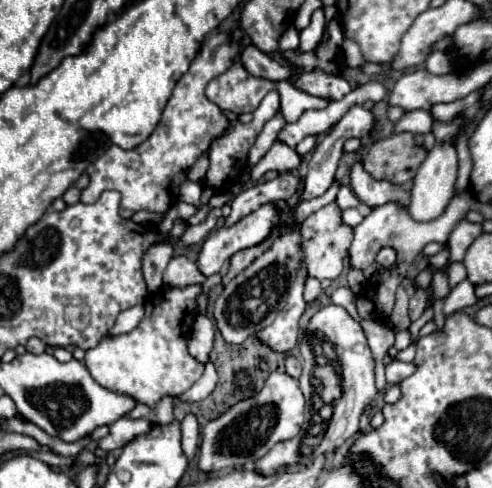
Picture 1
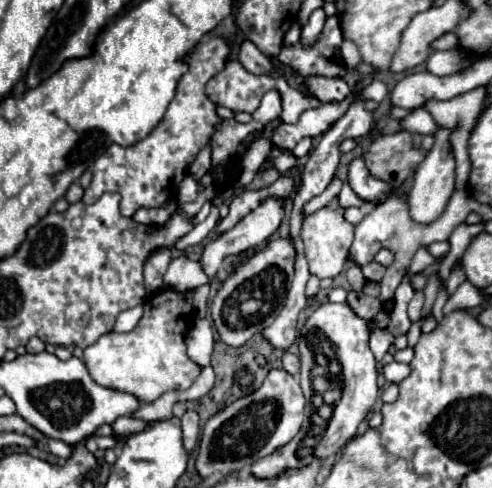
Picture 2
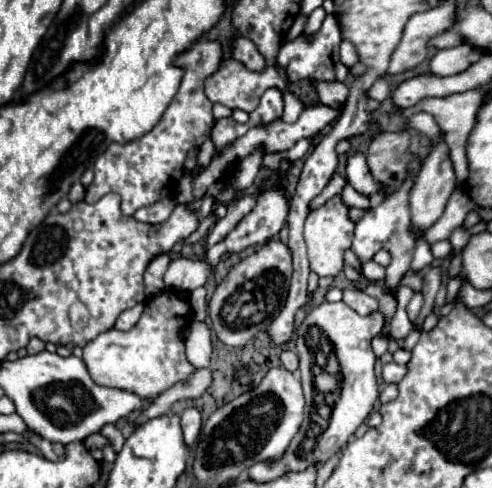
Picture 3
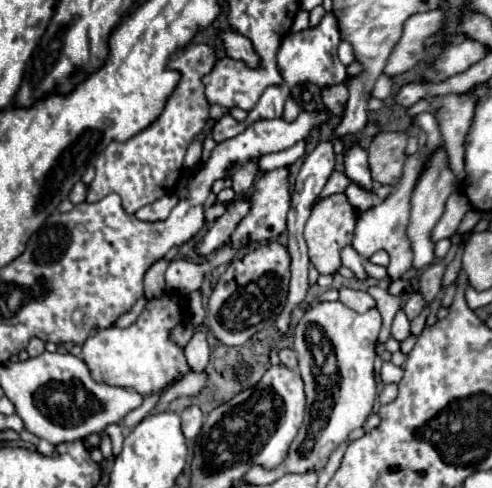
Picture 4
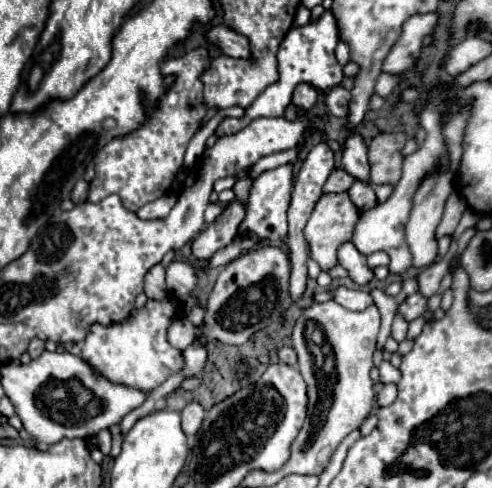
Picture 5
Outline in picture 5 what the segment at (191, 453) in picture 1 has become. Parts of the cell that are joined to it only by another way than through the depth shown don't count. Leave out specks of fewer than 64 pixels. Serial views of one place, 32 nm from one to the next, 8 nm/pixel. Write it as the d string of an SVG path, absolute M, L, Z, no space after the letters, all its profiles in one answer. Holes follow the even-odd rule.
M192 402L192 404L188 404L188 406L180 412L180 416L182 416L182 430L184 430L184 434L186 434L186 436L194 436L194 434L200 430L200 426L202 426L204 410L202 410L200 404Z

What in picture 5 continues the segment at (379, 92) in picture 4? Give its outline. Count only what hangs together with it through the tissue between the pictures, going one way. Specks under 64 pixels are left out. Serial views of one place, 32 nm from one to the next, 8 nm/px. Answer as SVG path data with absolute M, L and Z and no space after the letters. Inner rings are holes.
M380 74L380 78L376 80L374 94L386 98L386 96L392 92L392 88L396 86L396 82L398 82L398 76L392 76L392 74Z

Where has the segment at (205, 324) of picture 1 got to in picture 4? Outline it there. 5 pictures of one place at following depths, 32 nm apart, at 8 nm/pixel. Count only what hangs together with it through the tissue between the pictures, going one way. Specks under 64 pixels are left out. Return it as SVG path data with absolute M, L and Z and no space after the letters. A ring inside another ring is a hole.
M204 324L194 326L194 336L190 338L190 342L184 348L186 352L186 360L190 364L190 368L194 372L204 370L208 366L208 358L210 358L210 344L208 344L208 330Z

